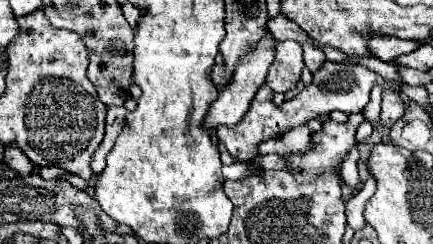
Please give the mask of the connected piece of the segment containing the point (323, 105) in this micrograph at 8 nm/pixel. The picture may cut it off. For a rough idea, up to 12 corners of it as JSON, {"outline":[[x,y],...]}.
{"outline":[[325,62],[313,84],[275,106],[261,86],[239,124],[217,140],[239,162],[259,142],[309,118],[361,112],[373,70]]}

